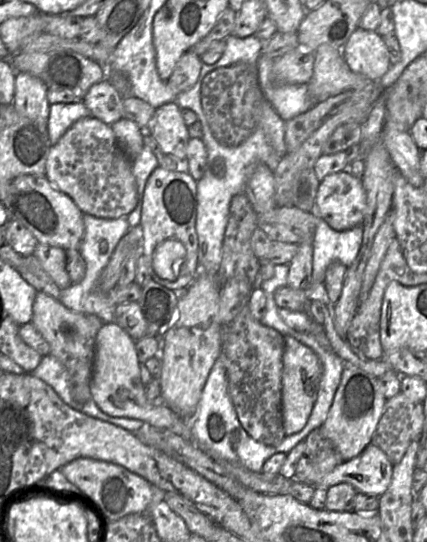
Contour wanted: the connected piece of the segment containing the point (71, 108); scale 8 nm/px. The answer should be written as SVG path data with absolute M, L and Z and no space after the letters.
M82 101L50 105L47 130L52 145L78 120L91 117L88 108Z

